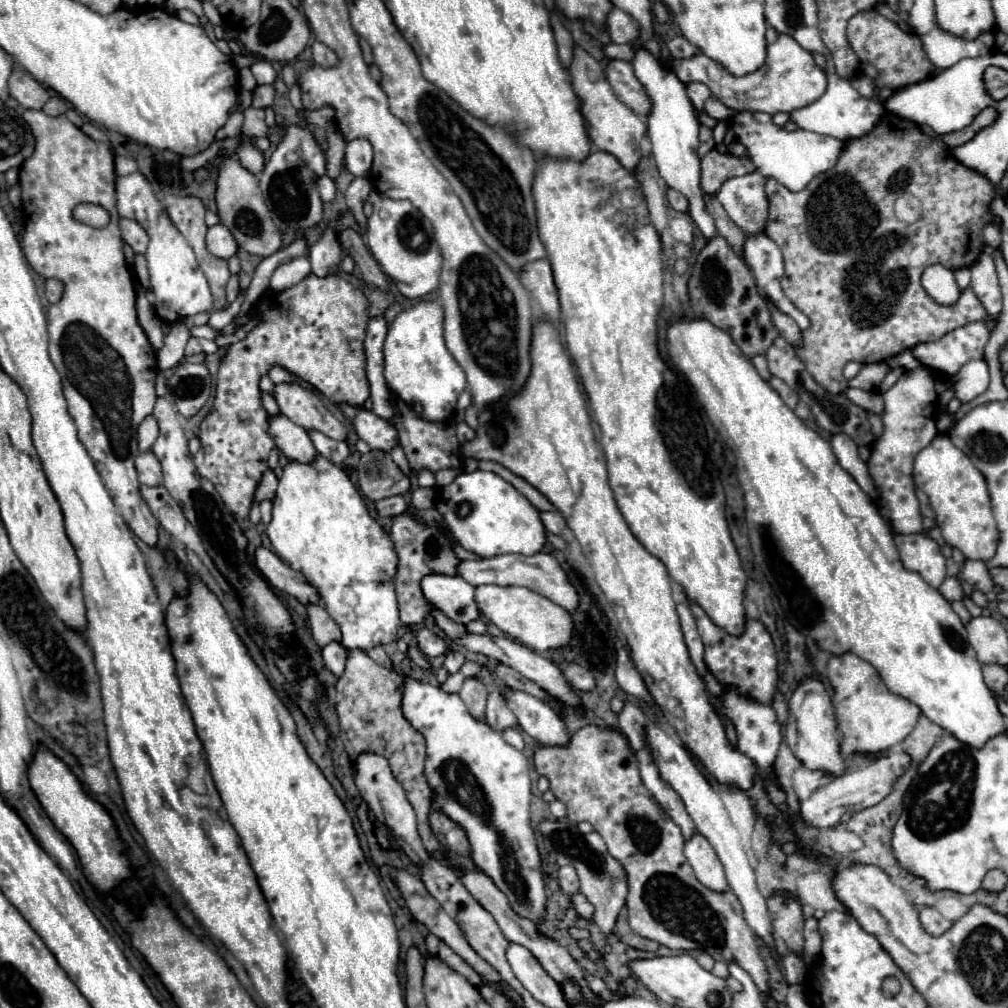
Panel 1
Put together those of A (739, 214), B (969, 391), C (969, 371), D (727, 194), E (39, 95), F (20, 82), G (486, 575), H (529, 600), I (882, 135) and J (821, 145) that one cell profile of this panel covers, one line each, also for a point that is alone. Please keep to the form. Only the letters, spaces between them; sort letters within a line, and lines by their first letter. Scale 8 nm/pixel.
A D
B C
E F
G
H
I
J

